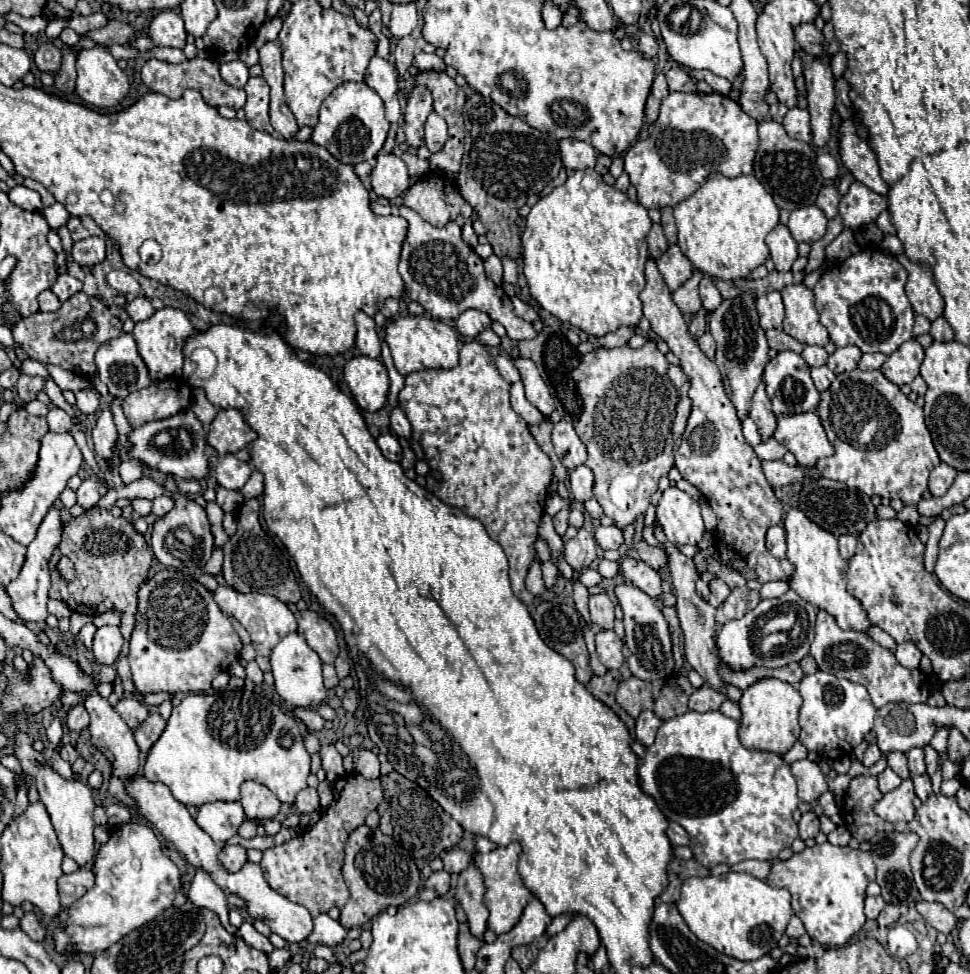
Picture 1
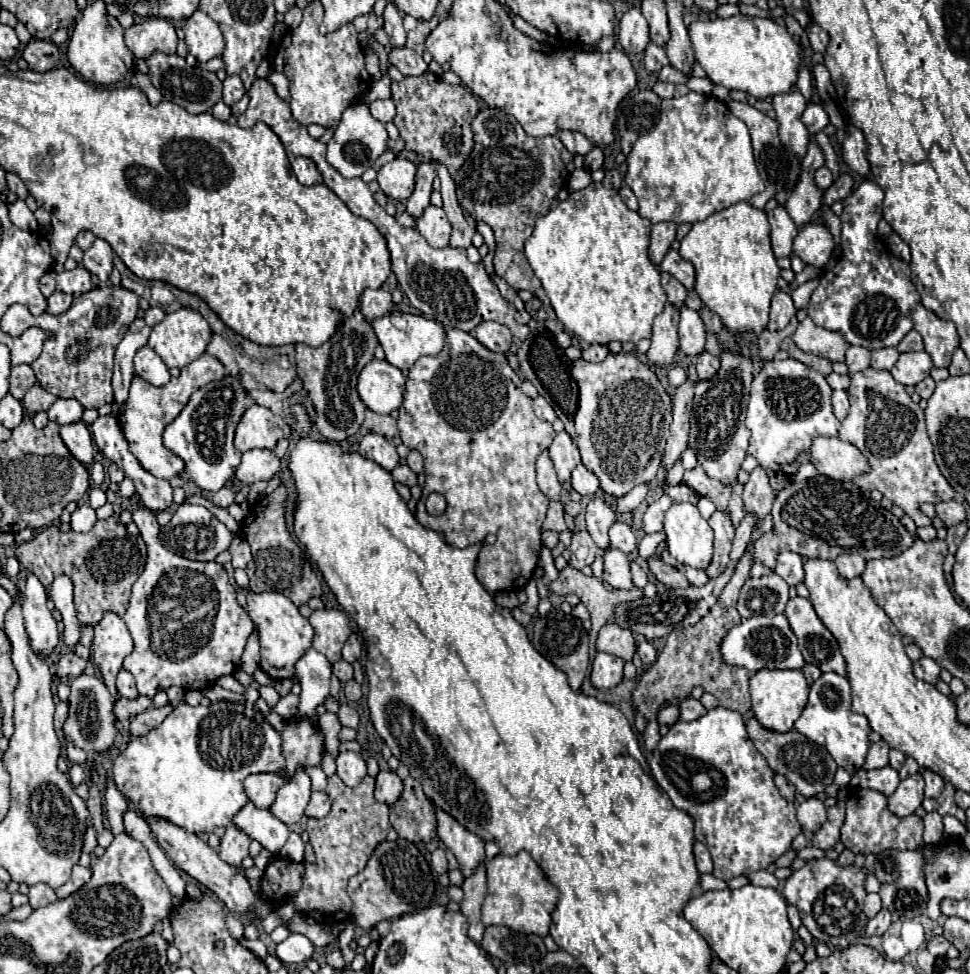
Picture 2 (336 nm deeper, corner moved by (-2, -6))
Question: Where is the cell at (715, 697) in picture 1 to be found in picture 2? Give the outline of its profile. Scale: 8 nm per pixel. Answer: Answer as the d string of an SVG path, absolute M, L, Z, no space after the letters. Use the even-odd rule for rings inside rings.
M687 697L679 705L679 709L681 709L681 717L679 717L681 721L695 721L695 719L699 719L699 717L703 717L707 713L707 709L693 697Z

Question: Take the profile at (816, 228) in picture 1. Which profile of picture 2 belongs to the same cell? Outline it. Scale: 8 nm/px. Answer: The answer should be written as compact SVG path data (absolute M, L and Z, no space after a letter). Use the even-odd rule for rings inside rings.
M811 221L803 225L793 239L793 253L803 259L803 263L817 269L825 267L833 251L833 235L823 221Z

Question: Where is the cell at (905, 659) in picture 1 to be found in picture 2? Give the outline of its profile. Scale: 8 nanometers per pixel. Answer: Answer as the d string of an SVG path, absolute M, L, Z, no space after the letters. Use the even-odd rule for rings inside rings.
M921 657L917 661L913 661L913 675L917 679L923 679L931 685L935 685L939 681L939 665L931 659L931 657Z

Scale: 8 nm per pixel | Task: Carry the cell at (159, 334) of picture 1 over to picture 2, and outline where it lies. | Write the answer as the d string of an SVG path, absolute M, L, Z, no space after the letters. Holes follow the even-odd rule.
M181 307L179 311L165 315L165 319L151 329L151 337L149 337L147 345L163 359L163 363L169 369L173 369L173 367L183 369L185 365L195 361L201 353L205 353L209 337L211 337L211 329L209 329L207 321L197 311Z

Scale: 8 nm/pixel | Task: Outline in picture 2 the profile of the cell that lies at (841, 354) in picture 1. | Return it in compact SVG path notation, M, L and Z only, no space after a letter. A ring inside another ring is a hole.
M849 347L845 353L845 363L849 367L849 375L855 375L857 371L865 371L869 367L871 351L865 347Z

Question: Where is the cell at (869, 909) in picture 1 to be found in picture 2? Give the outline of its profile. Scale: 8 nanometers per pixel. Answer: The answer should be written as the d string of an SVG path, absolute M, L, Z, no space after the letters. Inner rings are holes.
M869 893L865 897L865 907L863 907L863 913L867 917L875 917L877 913L881 911L881 897L877 893Z

